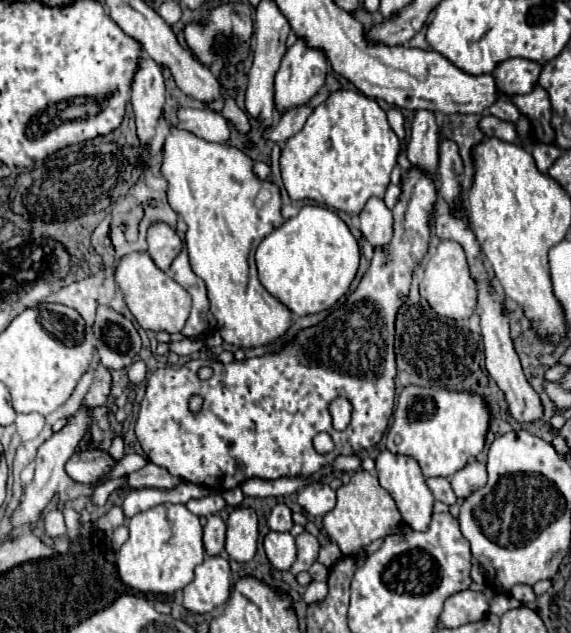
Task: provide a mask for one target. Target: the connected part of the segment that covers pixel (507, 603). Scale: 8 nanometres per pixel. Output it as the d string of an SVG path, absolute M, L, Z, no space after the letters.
M499 593L499 595L495 595L493 599L491 599L491 603L489 603L489 611L493 613L493 615L503 615L503 613L507 613L509 609L515 609L515 607L523 607L525 603L521 603L521 601L517 601L515 597L511 597L509 593Z

